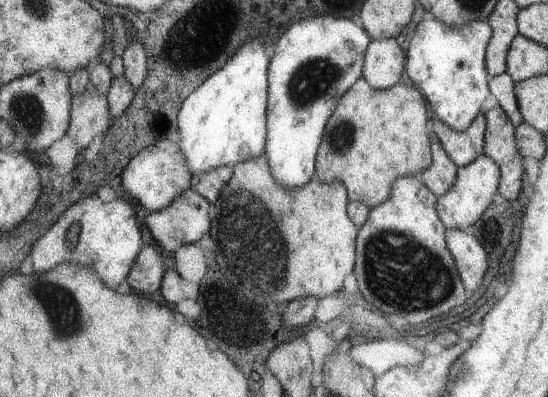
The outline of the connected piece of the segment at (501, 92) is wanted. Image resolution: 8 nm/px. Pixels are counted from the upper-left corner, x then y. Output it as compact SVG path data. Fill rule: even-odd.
M435 18L420 21L408 43L406 79L427 97L435 119L444 122L457 132L464 131L480 113L482 101L492 93L497 103L517 126L523 121L513 92L512 78L506 73L486 79L484 47L491 36L487 20L472 20L461 26L449 26ZM488 81L488 87L486 87Z

